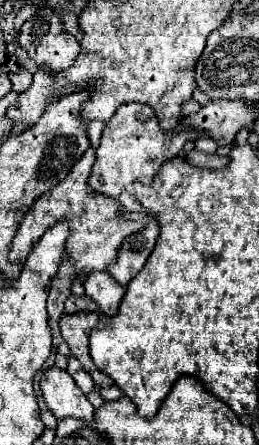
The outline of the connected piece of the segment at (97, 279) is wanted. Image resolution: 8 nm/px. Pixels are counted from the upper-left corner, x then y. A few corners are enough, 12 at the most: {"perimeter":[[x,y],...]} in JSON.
{"perimeter":[[91,272],[85,290],[103,316],[119,310],[125,288],[107,272]]}

